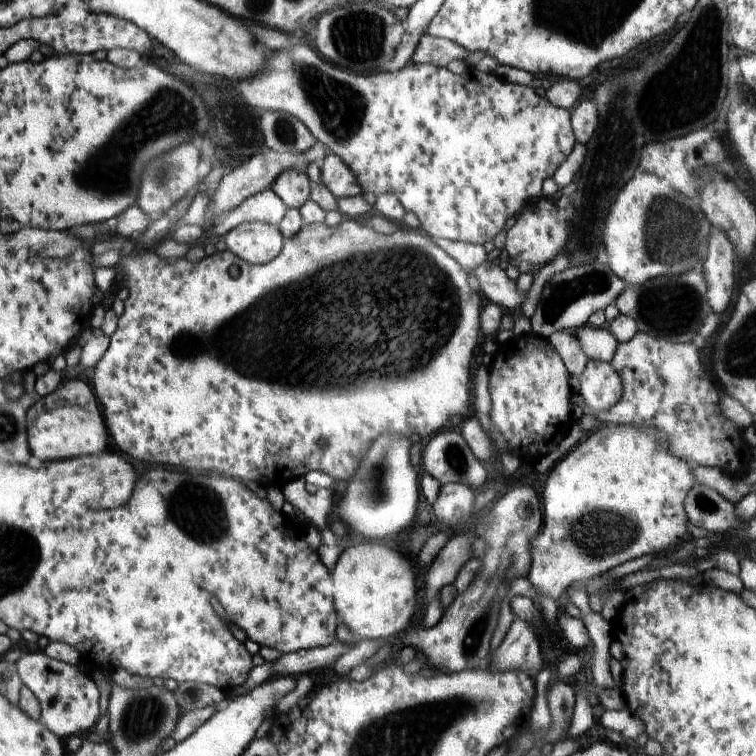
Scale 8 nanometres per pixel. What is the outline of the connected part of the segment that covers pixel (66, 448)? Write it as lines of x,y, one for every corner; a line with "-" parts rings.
78,378
68,380
54,392
40,397
29,410
28,422
32,450
42,462
100,454
108,442
96,398
89,386

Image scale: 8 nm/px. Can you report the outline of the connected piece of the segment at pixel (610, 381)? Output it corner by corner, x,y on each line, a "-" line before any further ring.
588,359
579,380
579,393
594,413
612,409
624,396
621,375
606,362

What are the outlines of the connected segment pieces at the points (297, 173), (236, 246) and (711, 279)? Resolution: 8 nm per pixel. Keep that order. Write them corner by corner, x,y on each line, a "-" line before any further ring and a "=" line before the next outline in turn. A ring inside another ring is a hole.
288,168
272,183
271,189
287,208
299,209
310,199
310,181
305,171
=
244,222
228,231
224,242
232,254
251,265
265,265
280,256
285,239
279,227
261,222
=
714,228
710,230
710,258
706,258
704,264
704,278
706,278
706,298
715,314
724,314
732,304
732,293
734,292
734,246
728,236
724,236
722,230

